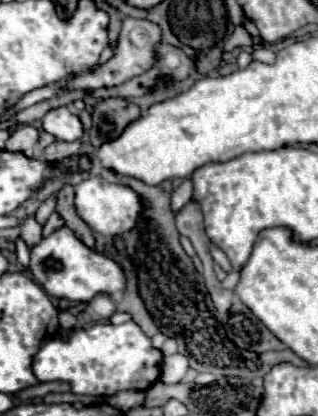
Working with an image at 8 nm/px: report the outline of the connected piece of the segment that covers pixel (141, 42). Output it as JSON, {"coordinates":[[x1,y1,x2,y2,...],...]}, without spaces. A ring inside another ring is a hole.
{"coordinates":[[124,18,114,58,110,58,106,64,102,64,96,72,88,72,88,74,80,74,80,76,72,78,64,90,96,90,96,88,104,88,104,86,118,86,134,76,144,74,156,62,156,44,160,42,160,38,162,38,162,34,160,34,158,24,154,24,150,20,140,20,140,18]]}

